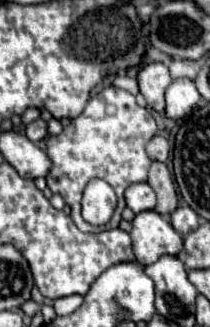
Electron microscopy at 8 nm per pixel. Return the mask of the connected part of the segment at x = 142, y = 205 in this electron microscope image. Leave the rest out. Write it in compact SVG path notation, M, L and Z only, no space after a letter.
M147 183L129 185L125 191L125 201L133 213L155 209L155 193Z

